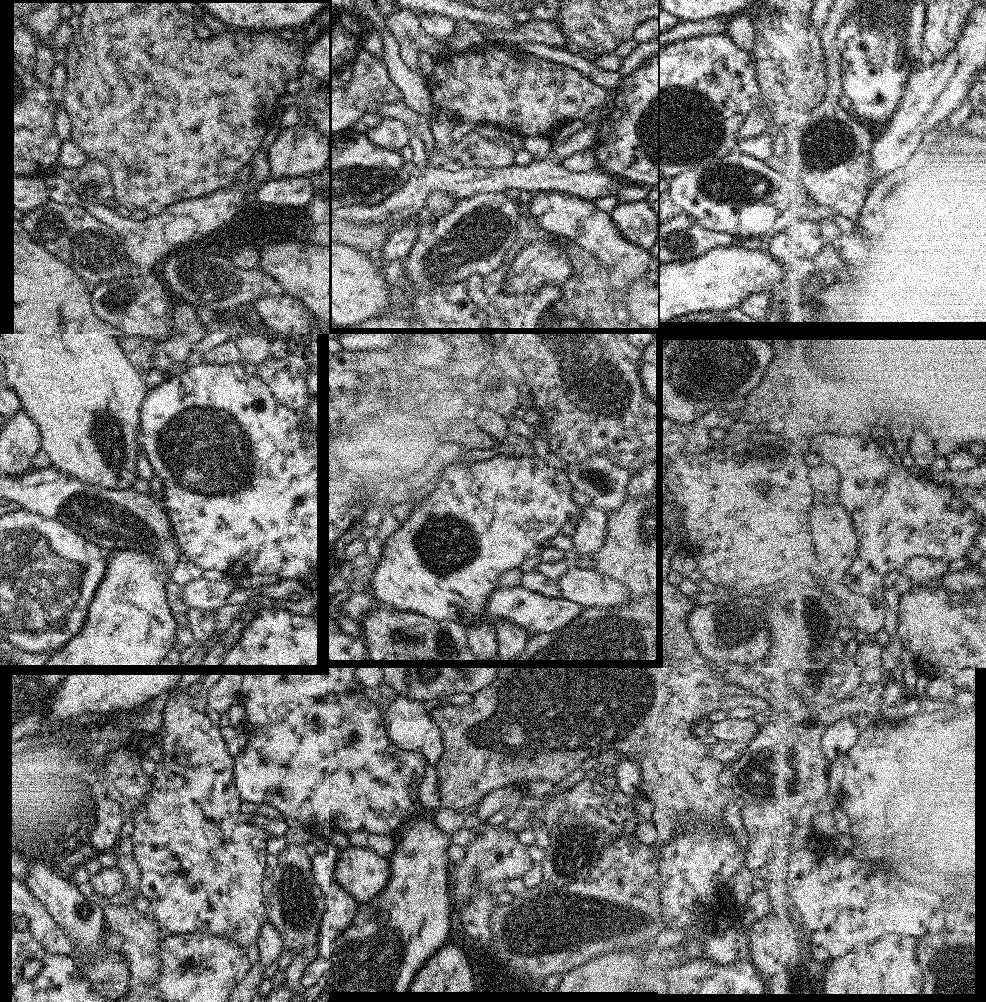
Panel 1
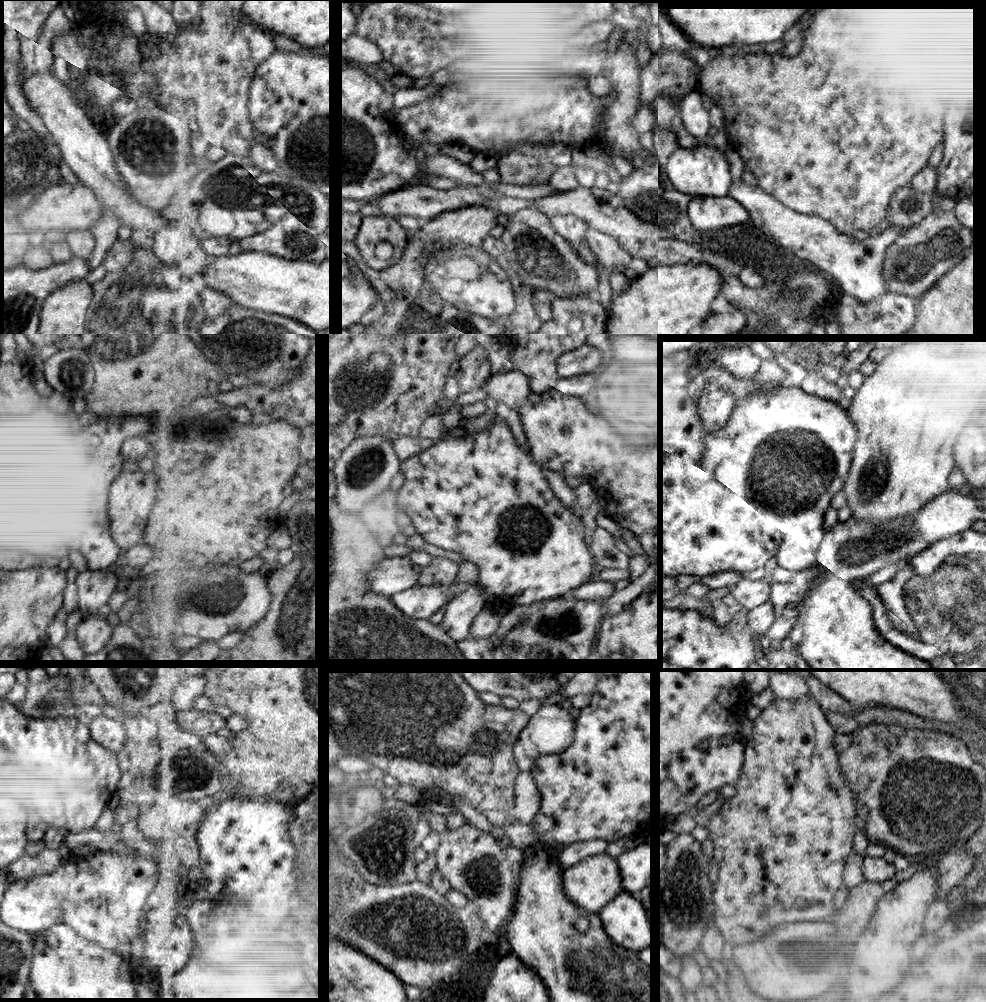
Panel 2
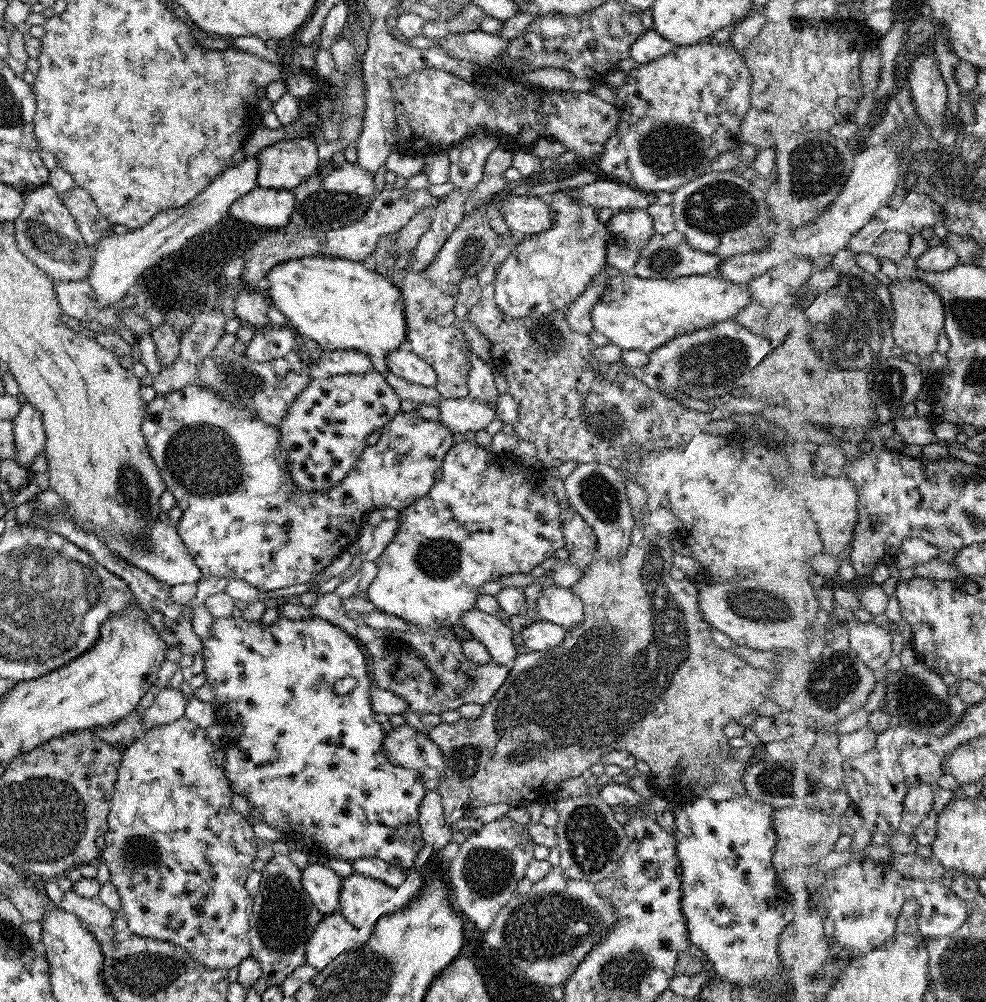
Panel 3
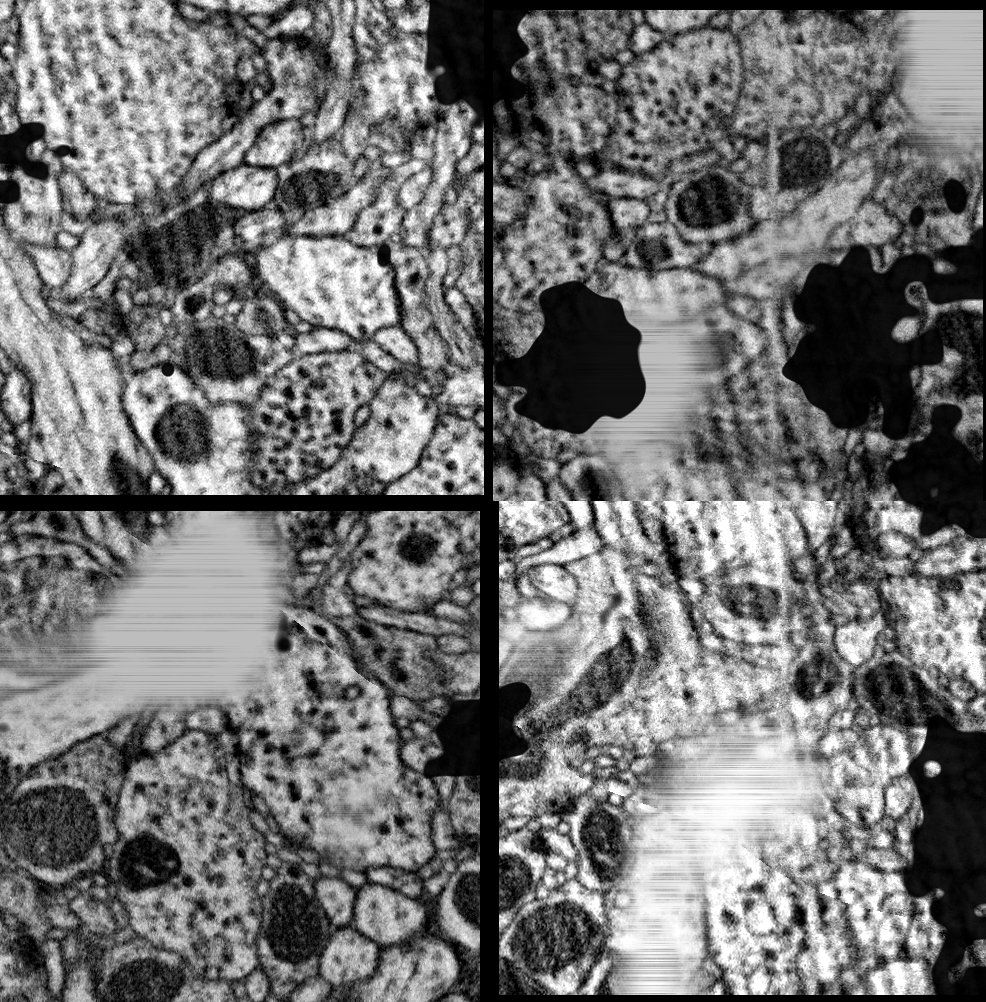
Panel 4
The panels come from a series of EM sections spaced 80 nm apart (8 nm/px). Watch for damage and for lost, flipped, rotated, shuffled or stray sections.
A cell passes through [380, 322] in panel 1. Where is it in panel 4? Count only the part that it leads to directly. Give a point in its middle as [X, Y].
[318, 341]

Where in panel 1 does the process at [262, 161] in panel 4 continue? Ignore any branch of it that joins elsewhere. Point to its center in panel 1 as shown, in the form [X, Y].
[299, 150]

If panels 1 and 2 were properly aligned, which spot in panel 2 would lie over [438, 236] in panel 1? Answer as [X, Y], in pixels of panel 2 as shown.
[578, 256]

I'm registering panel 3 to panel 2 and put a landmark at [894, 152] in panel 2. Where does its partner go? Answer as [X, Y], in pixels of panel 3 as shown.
[86, 143]

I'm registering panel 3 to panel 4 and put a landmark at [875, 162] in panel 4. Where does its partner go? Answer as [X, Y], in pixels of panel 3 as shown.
[885, 170]

